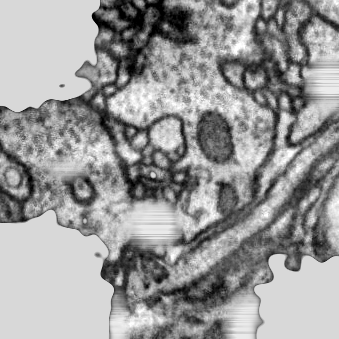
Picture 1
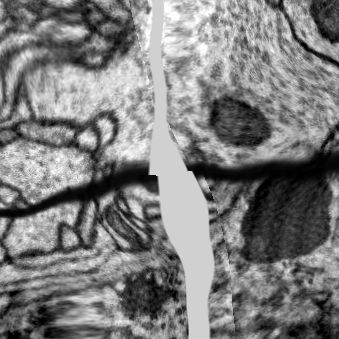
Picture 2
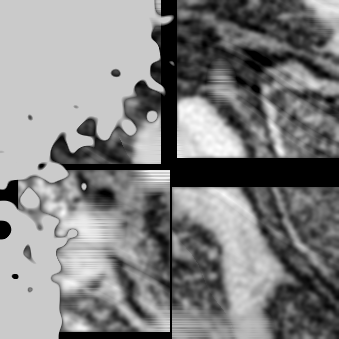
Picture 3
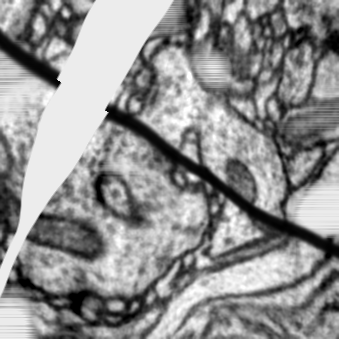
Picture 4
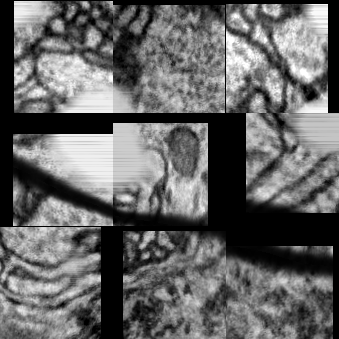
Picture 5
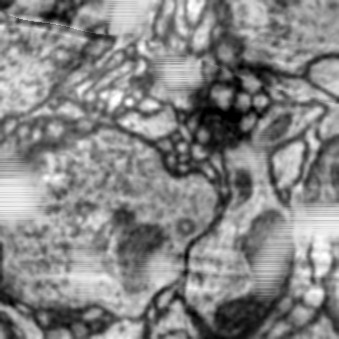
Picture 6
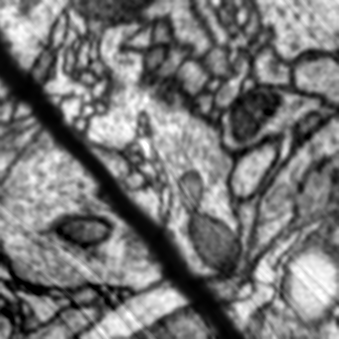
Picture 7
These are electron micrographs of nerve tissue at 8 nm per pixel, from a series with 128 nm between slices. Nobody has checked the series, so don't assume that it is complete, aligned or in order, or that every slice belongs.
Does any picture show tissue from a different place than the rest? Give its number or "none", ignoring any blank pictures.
3

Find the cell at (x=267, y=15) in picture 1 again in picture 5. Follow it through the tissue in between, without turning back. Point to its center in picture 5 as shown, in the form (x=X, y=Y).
(x=234, y=19)

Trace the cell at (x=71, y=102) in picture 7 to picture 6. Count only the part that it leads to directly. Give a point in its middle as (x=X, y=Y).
(x=118, y=94)

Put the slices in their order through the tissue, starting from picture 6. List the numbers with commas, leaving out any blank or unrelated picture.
6, 7, 4, 1, 5, 2

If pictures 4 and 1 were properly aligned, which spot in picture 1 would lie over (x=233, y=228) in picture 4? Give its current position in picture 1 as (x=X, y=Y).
(x=192, y=225)

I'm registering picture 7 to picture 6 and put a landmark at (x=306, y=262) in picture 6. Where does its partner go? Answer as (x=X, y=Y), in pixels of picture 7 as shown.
(x=263, y=276)

